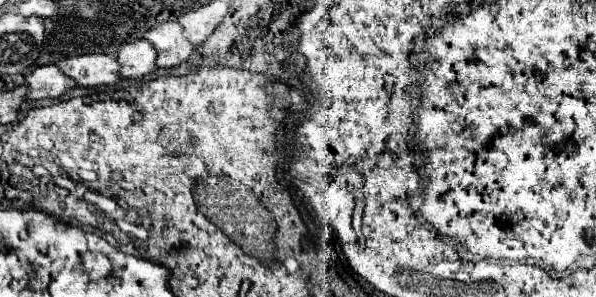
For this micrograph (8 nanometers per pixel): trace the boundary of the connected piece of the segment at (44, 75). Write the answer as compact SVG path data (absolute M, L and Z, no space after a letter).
M49 64L49 66L39 66L33 74L29 74L27 86L31 88L29 100L61 98L65 92L71 92L75 88L75 80L65 76L55 64Z

